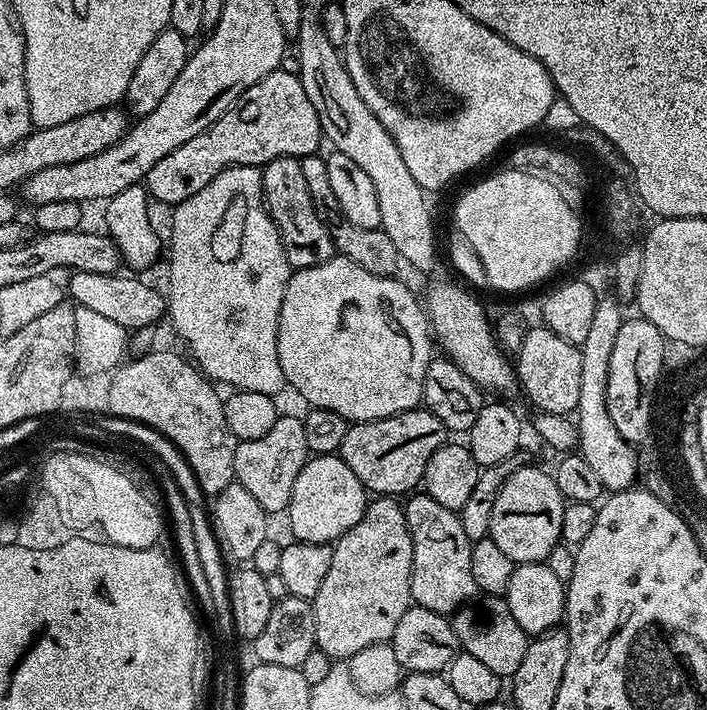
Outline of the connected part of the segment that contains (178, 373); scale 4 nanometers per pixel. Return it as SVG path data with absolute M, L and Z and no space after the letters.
M153 350L144 355L137 355L132 361L123 363L117 370L119 375L112 386L107 411L113 416L121 416L123 420L136 420L140 424L153 428L161 436L166 437L182 455L196 475L196 481L205 497L215 498L220 492L234 483L234 450L237 439L230 434L230 426L226 426L224 401L217 385L209 380L191 359L179 356L176 352L159 352Z

